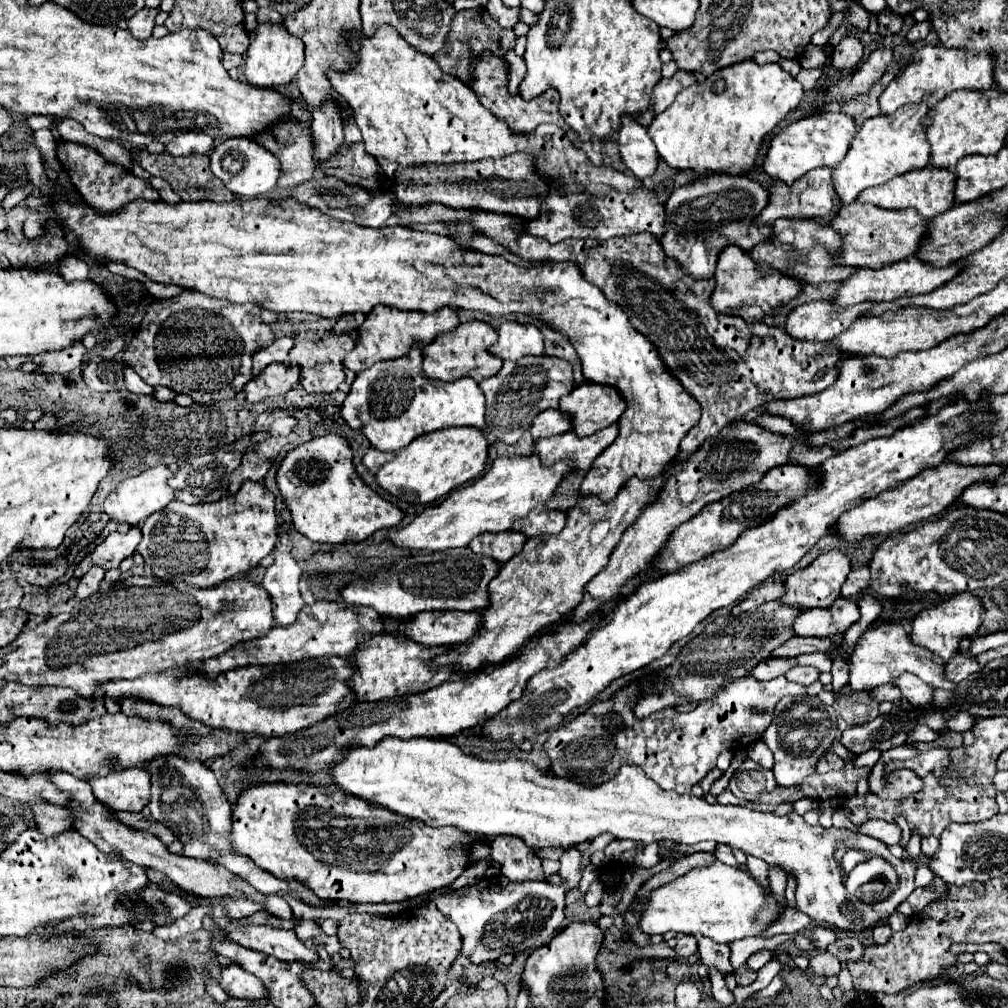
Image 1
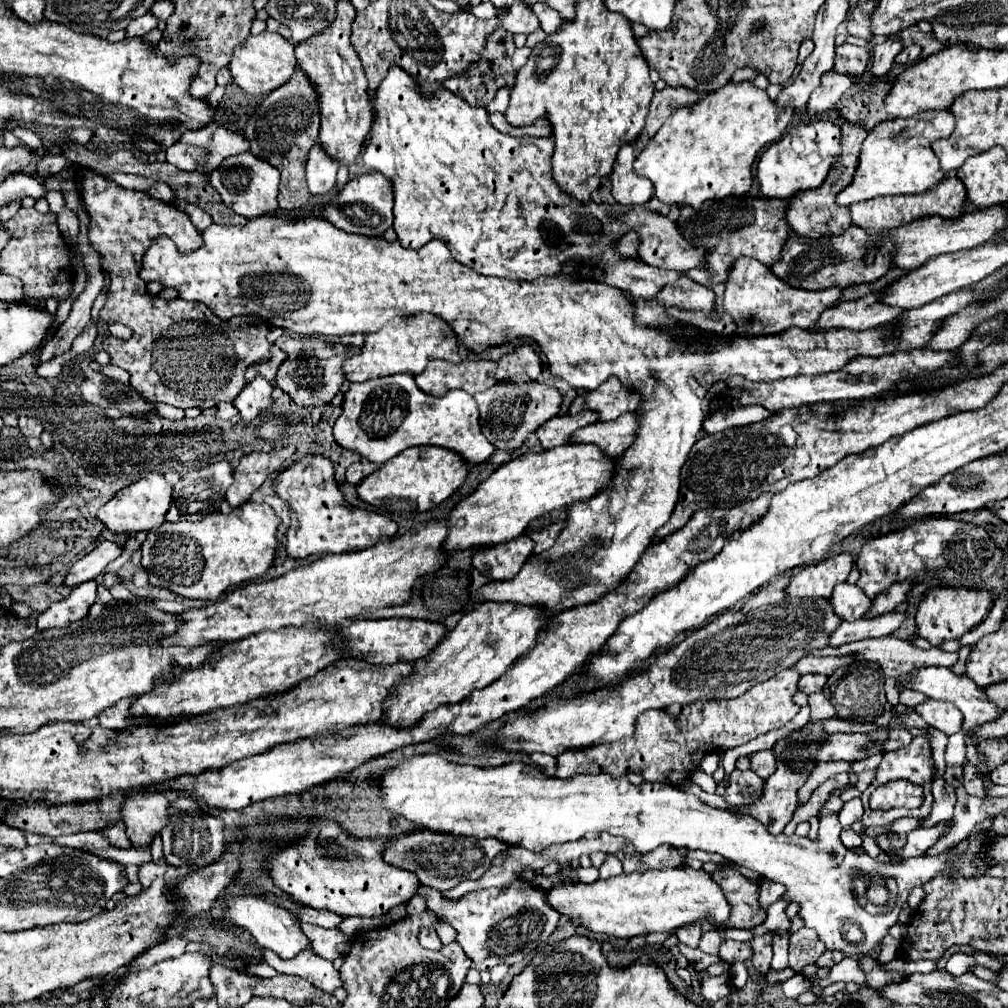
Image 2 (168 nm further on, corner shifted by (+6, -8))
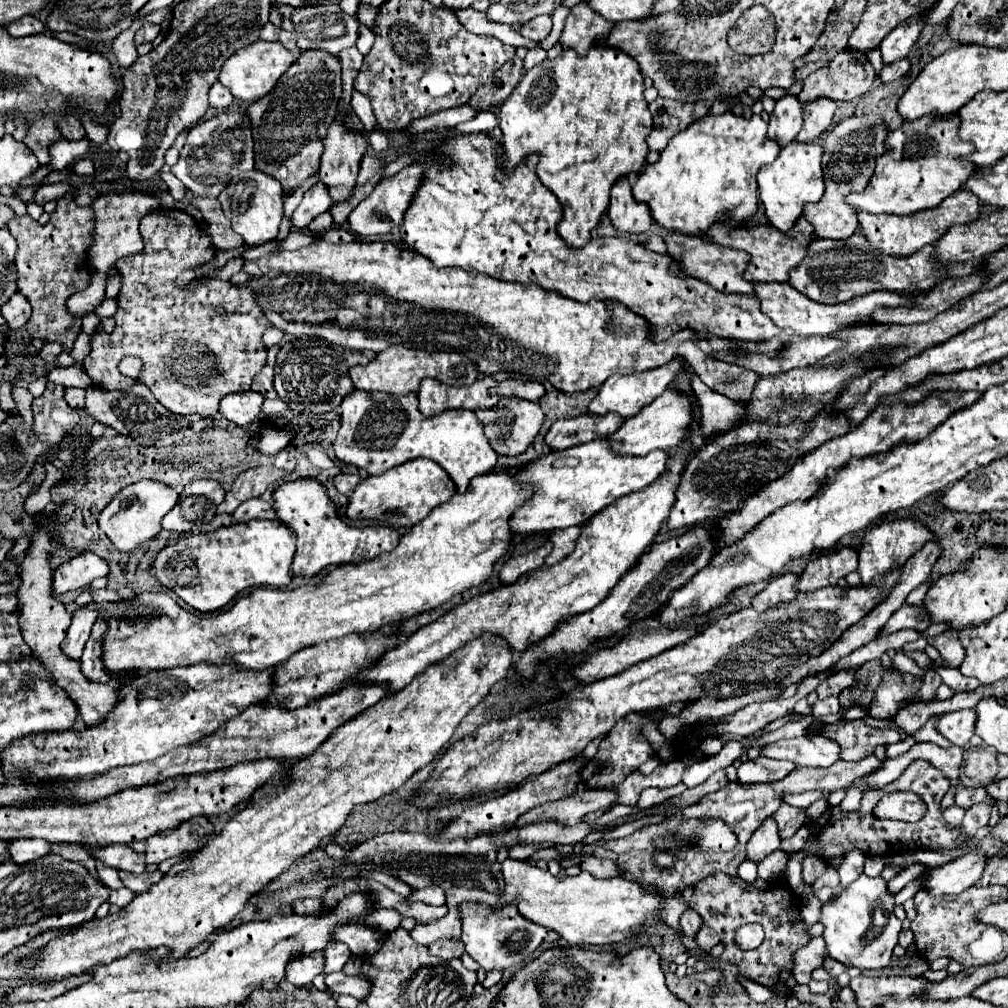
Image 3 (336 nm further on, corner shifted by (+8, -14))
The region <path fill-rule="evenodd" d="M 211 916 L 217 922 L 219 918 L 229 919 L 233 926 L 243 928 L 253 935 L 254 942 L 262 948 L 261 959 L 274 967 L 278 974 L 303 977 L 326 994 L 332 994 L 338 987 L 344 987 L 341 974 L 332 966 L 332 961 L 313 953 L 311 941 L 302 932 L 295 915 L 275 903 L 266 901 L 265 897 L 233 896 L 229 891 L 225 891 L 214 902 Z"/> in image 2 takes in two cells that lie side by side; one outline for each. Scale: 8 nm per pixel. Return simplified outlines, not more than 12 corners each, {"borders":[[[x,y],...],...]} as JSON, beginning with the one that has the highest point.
{"borders":[[[225,891],[211,916],[229,919],[282,959],[311,949],[295,915],[265,897]],[[262,948],[278,974],[303,977],[326,994],[344,987],[332,961],[311,949],[282,959]]]}

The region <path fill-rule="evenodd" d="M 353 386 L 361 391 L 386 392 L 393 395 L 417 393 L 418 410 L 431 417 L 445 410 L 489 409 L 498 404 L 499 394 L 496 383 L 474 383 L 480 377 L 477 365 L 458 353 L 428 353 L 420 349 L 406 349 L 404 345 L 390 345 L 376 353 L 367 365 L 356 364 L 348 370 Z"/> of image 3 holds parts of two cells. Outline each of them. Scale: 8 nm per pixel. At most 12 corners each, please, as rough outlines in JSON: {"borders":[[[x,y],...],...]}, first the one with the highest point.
{"borders":[[[390,345],[348,370],[361,391],[406,395],[427,377],[467,386],[477,365],[458,353]],[[427,377],[418,410],[489,409],[498,404],[496,383],[450,386]]]}

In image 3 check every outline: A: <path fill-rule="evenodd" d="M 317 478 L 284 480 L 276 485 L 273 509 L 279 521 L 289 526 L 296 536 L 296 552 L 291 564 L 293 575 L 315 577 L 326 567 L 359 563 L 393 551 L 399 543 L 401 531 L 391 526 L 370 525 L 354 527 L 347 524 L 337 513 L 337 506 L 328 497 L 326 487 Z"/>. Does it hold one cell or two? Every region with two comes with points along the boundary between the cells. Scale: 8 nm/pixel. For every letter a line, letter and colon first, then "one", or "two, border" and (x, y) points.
A: one

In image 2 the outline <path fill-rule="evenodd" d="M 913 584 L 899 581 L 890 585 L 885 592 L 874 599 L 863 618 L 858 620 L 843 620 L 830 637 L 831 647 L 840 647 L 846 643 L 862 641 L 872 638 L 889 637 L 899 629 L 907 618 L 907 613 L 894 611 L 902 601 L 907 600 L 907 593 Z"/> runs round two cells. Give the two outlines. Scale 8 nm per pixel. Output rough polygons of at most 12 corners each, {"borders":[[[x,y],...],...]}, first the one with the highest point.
{"borders":[[[899,581],[874,599],[863,618],[894,612],[913,584]],[[907,613],[843,620],[830,637],[831,647],[889,637]]]}

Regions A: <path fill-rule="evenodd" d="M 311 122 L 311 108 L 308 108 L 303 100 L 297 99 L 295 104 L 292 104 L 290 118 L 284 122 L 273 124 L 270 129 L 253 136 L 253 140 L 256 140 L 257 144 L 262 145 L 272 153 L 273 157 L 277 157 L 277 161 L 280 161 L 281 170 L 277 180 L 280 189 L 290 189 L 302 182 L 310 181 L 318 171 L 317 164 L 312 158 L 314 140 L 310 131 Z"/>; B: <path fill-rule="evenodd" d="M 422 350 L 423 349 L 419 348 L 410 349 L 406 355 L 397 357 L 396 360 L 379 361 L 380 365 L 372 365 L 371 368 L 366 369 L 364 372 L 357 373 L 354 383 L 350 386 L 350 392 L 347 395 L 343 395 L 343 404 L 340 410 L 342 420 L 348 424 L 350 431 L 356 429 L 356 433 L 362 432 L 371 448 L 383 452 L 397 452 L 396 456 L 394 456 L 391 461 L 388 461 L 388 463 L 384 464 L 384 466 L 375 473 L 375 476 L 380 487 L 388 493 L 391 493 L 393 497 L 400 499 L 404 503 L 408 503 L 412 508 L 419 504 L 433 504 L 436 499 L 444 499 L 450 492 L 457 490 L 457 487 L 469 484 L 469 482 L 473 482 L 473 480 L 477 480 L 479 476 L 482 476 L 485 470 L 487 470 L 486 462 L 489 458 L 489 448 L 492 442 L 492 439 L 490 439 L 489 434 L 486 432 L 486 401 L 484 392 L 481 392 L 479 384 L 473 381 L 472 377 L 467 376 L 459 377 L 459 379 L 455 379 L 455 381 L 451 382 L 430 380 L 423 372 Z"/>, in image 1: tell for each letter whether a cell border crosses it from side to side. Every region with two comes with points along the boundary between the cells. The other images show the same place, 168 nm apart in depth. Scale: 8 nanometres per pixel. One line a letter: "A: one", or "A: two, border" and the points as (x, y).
A: one
B: two, border (485, 431), (470, 426), (446, 427), (416, 437), (397, 452)

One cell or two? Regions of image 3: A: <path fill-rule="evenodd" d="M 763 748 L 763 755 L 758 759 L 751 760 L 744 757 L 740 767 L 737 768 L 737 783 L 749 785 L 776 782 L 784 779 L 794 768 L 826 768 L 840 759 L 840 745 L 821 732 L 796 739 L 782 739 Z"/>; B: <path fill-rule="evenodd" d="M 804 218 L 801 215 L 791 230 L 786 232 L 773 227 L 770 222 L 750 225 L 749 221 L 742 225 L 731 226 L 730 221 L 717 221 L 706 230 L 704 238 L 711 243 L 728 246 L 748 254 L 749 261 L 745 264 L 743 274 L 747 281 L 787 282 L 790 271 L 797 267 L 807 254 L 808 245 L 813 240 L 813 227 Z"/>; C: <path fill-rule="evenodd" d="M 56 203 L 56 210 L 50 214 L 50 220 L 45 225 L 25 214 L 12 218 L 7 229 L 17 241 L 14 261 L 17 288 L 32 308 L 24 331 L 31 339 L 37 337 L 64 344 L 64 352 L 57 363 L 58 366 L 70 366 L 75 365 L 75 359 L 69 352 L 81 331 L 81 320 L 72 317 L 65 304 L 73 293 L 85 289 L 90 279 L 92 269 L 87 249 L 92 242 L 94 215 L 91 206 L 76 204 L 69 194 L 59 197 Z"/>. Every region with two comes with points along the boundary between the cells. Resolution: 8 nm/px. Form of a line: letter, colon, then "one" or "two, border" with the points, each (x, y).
A: two, border (762, 755), (791, 760), (796, 767)
B: one
C: one

